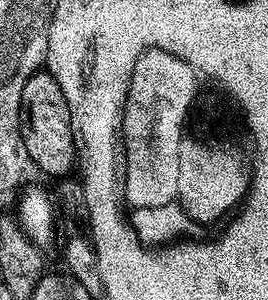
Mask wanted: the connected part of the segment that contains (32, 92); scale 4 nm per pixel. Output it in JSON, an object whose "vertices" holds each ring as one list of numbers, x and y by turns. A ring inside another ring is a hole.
{"vertices":[[43,69,28,77,24,93,20,93,20,121,24,149,39,172,66,175,75,170,78,150,72,137,72,113,68,113,68,101,64,101,64,92,50,71]]}

